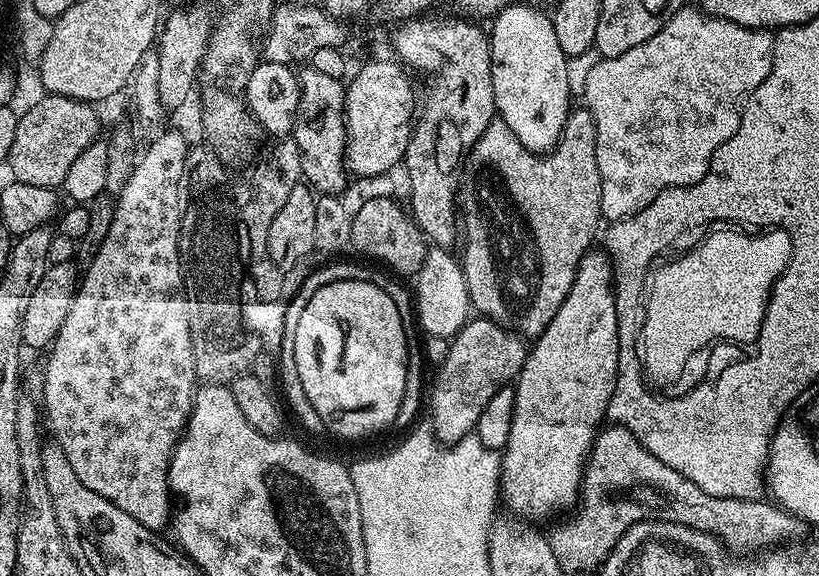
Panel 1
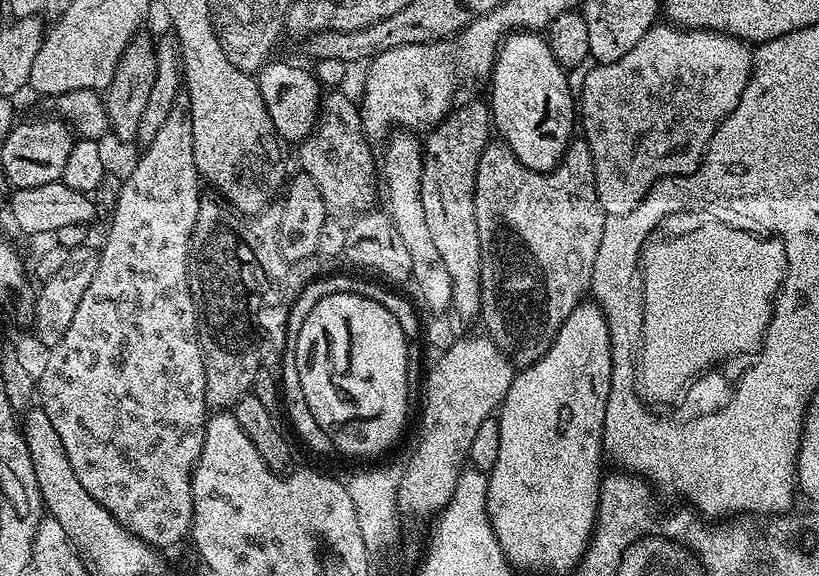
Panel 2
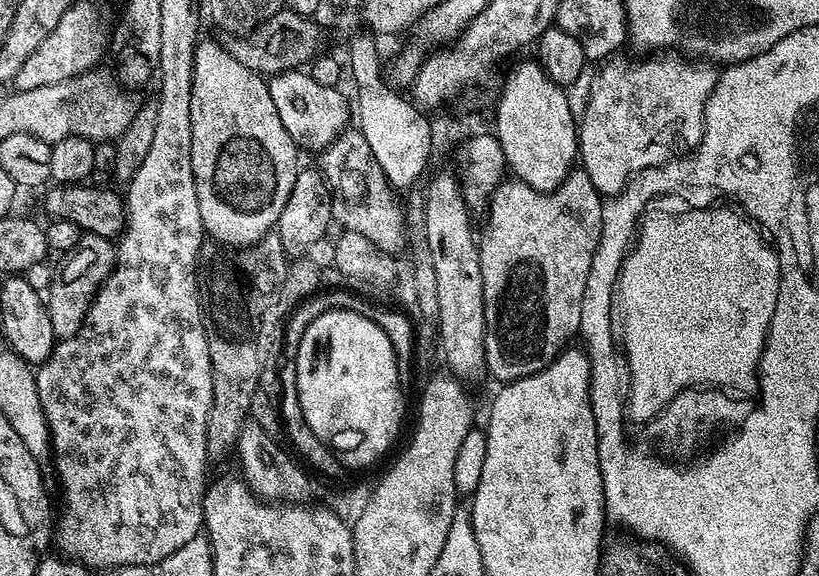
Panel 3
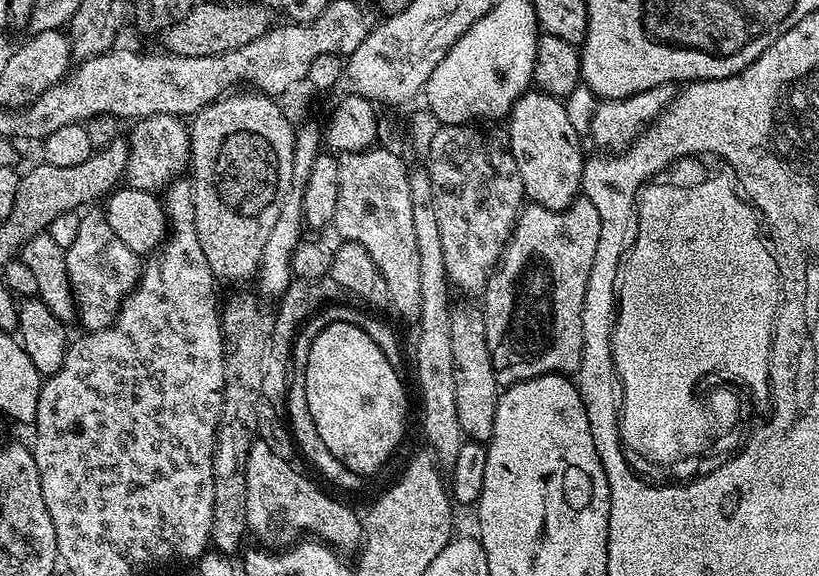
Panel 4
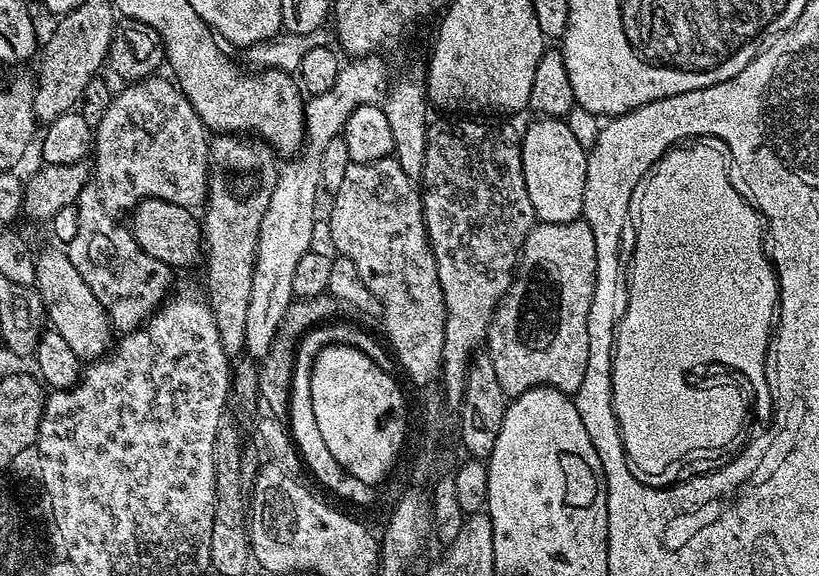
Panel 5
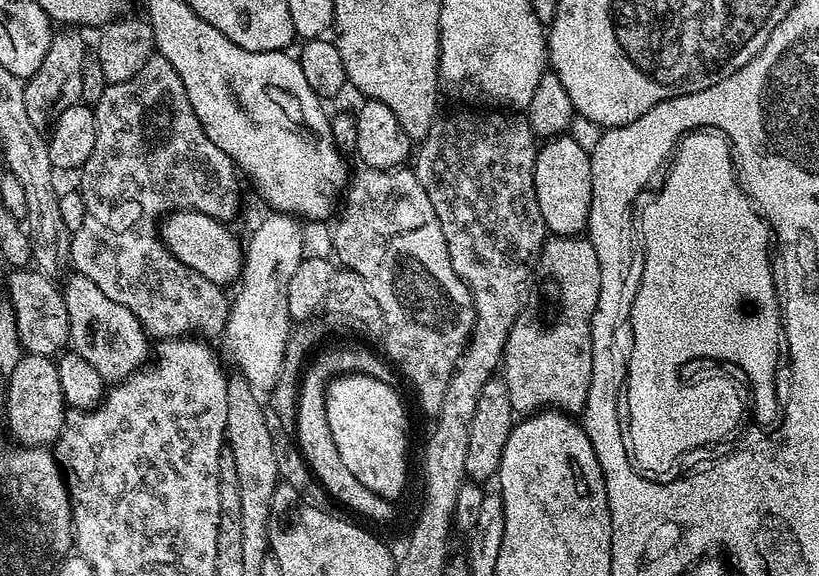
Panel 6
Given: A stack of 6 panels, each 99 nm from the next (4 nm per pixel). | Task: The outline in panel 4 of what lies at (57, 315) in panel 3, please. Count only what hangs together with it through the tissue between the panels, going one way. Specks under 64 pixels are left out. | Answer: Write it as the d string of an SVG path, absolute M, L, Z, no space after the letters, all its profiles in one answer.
M96 212L81 219L78 226L78 238L74 246L66 250L65 264L68 267L68 278L75 299L78 301L78 320L92 332L111 328L120 313L120 305L127 300L133 288L140 283L142 271L141 257L114 234L107 219Z

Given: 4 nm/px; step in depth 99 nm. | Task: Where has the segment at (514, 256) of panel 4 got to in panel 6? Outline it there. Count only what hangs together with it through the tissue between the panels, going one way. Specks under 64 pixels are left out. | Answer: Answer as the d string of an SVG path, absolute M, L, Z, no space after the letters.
M578 235L545 239L544 247L534 261L534 275L523 297L520 313L504 343L502 379L510 394L513 413L535 414L541 410L583 413L592 377L592 315L598 306L601 286L598 254L587 238Z

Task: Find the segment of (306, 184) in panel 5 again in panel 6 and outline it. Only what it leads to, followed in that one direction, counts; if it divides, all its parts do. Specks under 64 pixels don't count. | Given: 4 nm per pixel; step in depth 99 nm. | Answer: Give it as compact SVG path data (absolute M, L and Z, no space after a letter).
M268 214L246 240L244 271L240 293L231 301L228 324L224 327L222 341L235 367L257 390L271 390L282 370L282 354L290 331L286 310L286 286L294 278L300 261L306 255L304 236L295 219L288 214Z

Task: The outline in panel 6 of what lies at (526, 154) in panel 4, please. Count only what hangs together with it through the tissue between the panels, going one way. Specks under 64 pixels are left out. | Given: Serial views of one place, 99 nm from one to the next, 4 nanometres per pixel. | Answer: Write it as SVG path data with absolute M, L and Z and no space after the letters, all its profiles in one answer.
M572 135L548 138L539 145L534 166L534 194L538 198L538 210L542 210L545 229L552 236L578 236L587 229L592 201L592 158L574 142Z

